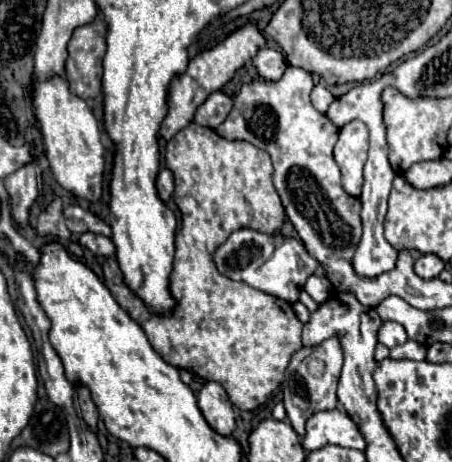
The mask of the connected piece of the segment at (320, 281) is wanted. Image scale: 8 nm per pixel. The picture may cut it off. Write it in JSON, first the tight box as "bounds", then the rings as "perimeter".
{"bounds":[305,275,331,303],"perimeter":[[[311,275],[305,283],[305,291],[317,301],[317,303],[325,303],[325,299],[329,299],[331,295],[331,283],[327,277],[319,277],[319,275]]]}

